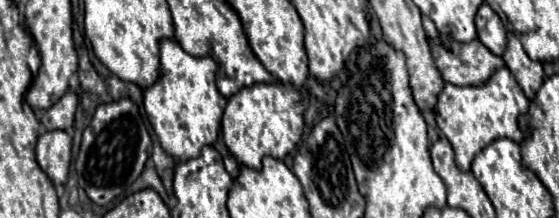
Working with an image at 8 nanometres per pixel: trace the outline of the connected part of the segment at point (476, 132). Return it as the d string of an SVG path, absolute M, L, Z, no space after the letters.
M502 67L490 77L486 85L480 87L454 87L452 83L446 83L442 93L438 95L436 123L452 143L460 171L470 171L476 151L482 151L488 143L492 143L492 139L508 137L516 143L522 143L524 139L528 139L528 135L532 135L532 131L522 131L518 125L520 115L524 115L528 107L530 101L526 99L524 91L518 87L512 73Z

